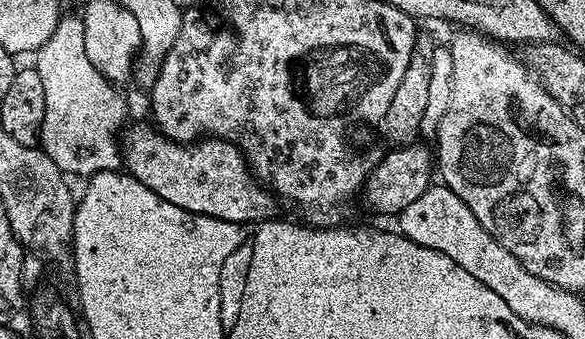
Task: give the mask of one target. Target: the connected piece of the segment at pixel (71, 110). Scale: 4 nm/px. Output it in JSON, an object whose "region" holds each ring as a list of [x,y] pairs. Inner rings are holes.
{"region":[[[60,16],[55,30],[33,57],[33,68],[41,75],[41,87],[45,87],[45,119],[39,132],[39,140],[43,152],[49,155],[49,159],[53,159],[53,163],[57,163],[64,175],[86,179],[101,171],[120,168],[121,145],[117,134],[124,128],[123,116],[127,113],[127,101],[115,90],[118,88],[113,82],[105,79],[105,75],[101,75],[101,71],[97,71],[93,63],[89,63],[89,55],[85,55],[82,16],[67,16]]]}

